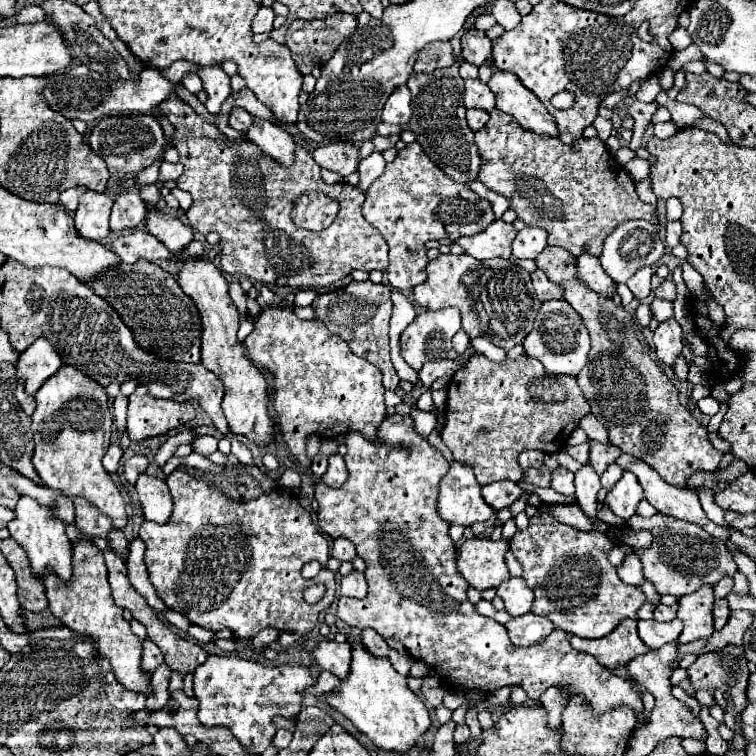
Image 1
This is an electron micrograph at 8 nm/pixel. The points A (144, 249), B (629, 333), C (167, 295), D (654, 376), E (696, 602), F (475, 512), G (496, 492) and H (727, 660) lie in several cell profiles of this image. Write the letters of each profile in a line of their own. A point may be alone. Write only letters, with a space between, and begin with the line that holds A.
A
B D
C
E
F
G
H

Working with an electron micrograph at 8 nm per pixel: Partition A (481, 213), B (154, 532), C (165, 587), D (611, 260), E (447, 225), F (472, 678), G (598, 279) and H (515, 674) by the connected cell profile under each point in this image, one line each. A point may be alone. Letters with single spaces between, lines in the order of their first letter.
A E
B C
D
F H
G

